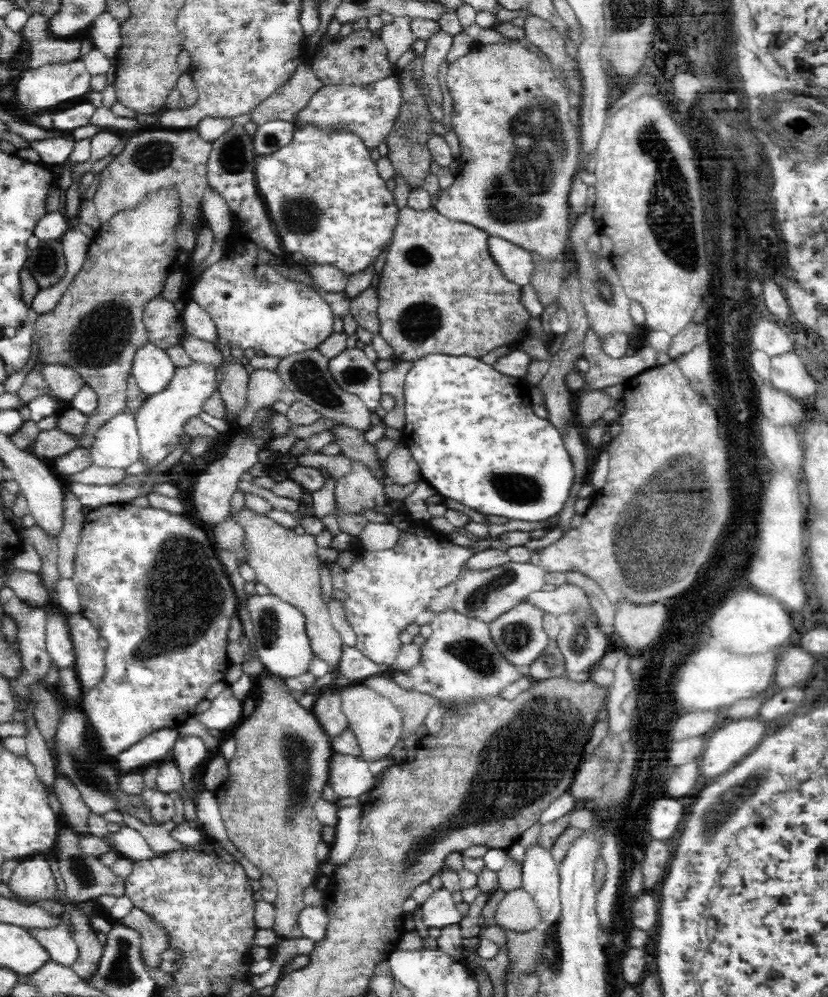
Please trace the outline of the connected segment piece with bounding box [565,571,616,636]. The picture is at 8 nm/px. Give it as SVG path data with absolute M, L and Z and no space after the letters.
M568 572L566 574L566 582L572 584L584 594L587 595L589 604L597 615L597 620L600 629L611 636L615 636L614 630L614 614L616 614L616 608L611 604L606 594L602 592L602 588L599 588L591 578L584 577L580 572Z

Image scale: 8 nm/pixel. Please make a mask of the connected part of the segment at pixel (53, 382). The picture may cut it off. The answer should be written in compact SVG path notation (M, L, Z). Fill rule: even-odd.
M46 365L42 376L54 395L71 401L78 390L84 388L84 379L74 370L63 365Z

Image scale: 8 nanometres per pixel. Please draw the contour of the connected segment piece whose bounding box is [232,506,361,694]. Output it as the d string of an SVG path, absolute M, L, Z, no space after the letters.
M246 506L232 514L232 519L244 527L245 538L242 547L248 549L247 564L256 573L255 581L264 584L274 597L294 606L294 609L298 609L304 615L306 633L313 653L327 662L329 672L335 674L330 682L331 690L339 694L348 686L361 684L361 680L352 681L348 677L342 677L338 669L338 664L342 659L343 641L331 624L328 608L322 598L319 576L321 562L316 552L319 548L315 541L316 537L307 533L298 535L294 533L293 528L284 528L270 520L265 514L258 514Z

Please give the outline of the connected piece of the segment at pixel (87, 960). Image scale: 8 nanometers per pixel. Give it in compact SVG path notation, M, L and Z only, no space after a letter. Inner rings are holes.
M96 900L84 901L67 908L72 924L72 938L78 945L78 958L70 968L82 980L88 980L96 974L103 945L96 937L97 933L91 929L89 918L92 913L100 911Z

